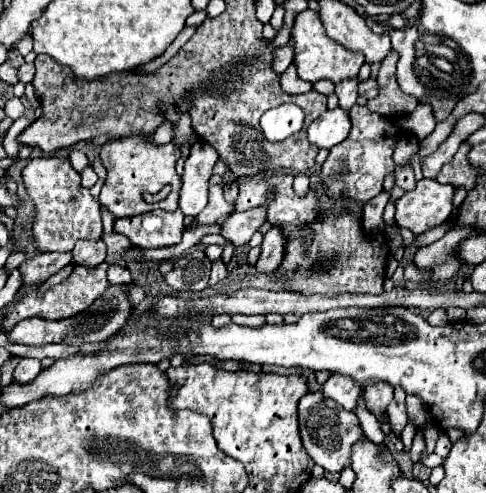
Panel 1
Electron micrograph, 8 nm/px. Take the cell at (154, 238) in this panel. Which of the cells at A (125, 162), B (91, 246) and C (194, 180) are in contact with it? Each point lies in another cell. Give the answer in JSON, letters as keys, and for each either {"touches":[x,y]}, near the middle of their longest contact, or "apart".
{"A":{"touches":[147,212]},"B":"apart","C":{"touches":[181,211]}}

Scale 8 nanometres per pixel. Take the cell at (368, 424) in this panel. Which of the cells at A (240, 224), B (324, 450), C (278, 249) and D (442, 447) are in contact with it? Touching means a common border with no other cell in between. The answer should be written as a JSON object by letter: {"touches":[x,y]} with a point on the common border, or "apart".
{"A":"apart","B":{"touches":[359,422]},"C":"apart","D":"apart"}

